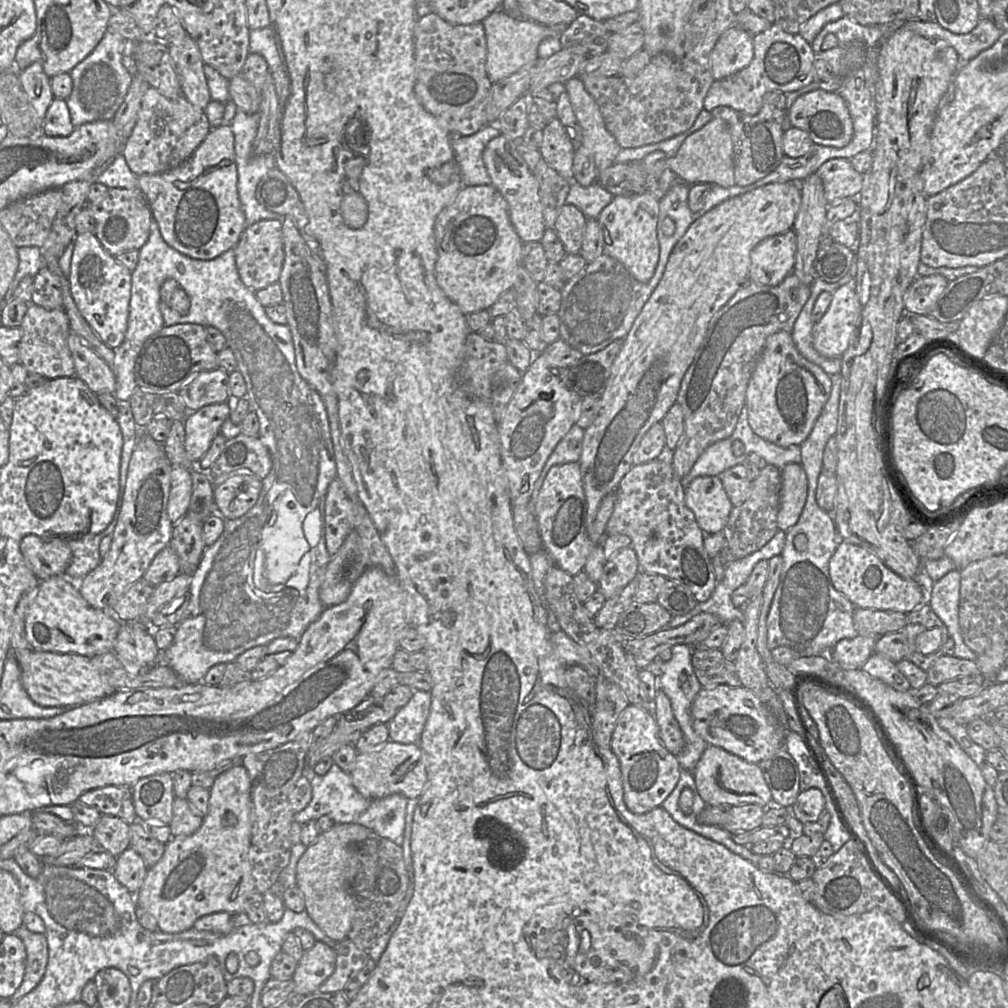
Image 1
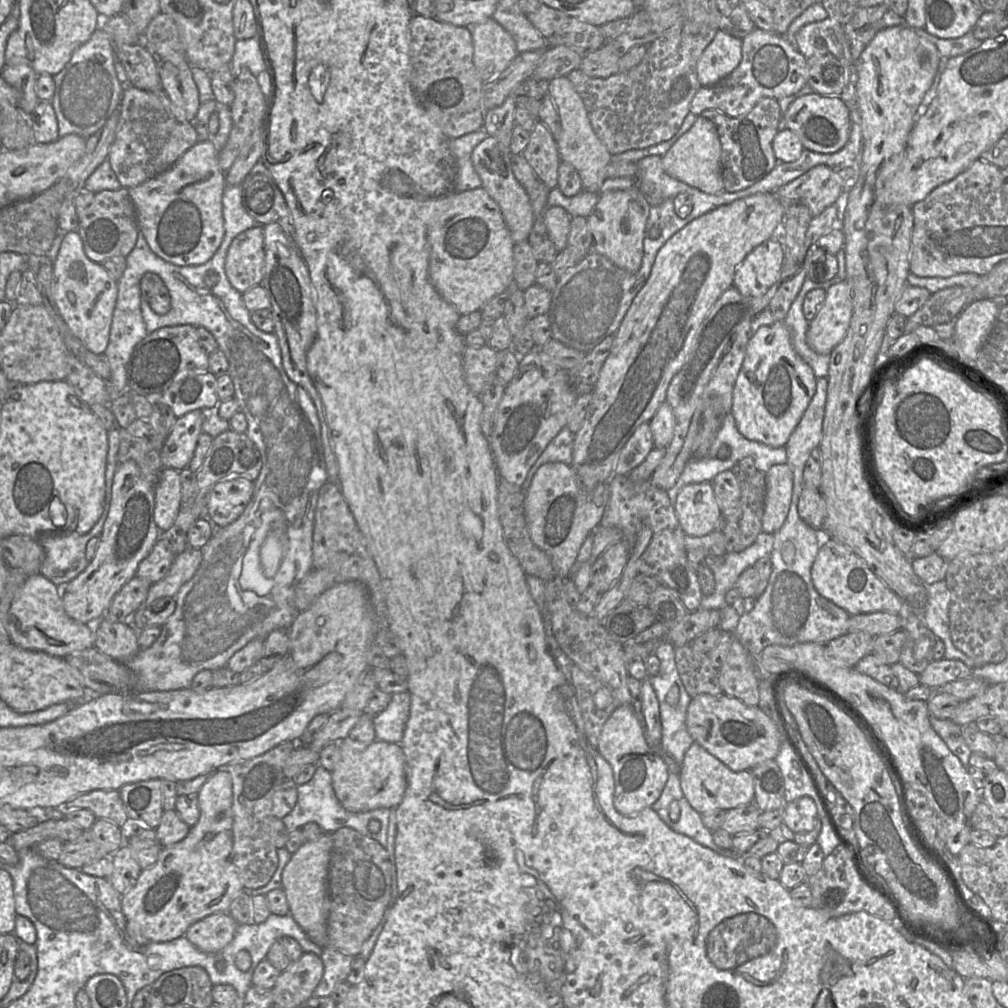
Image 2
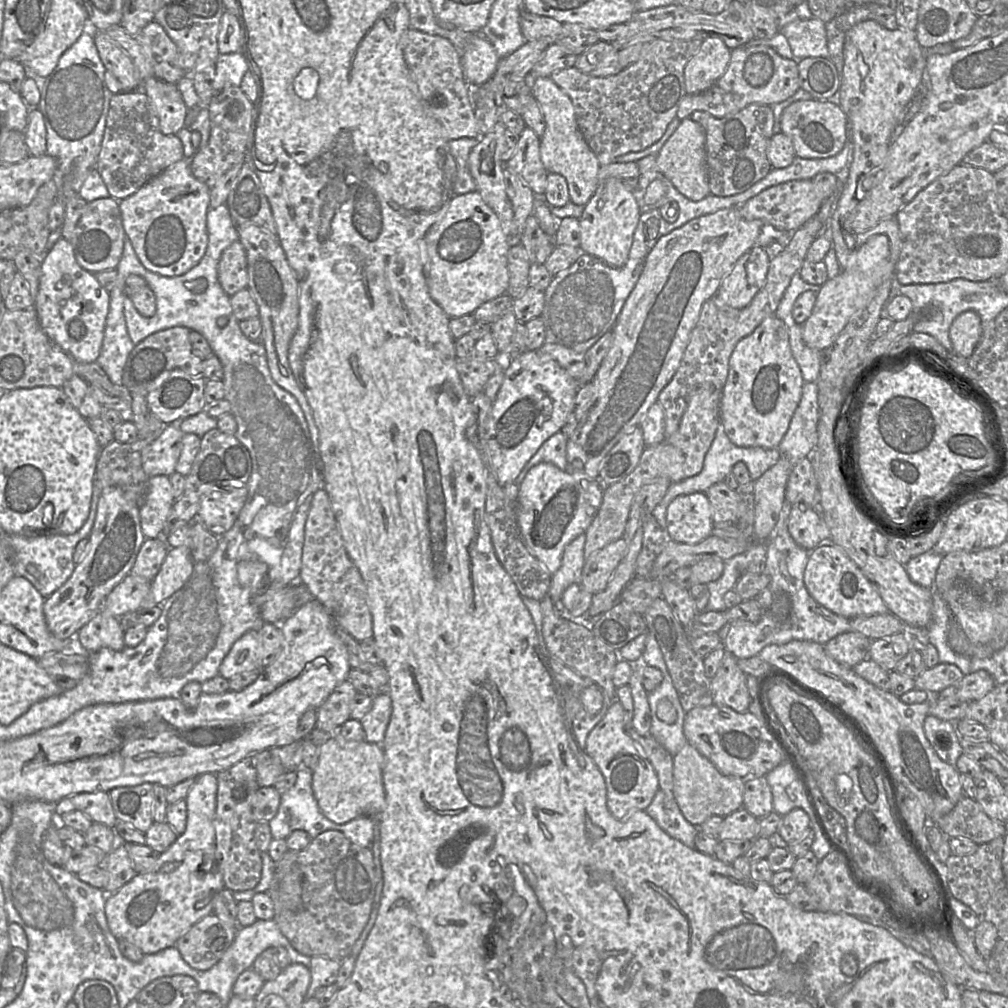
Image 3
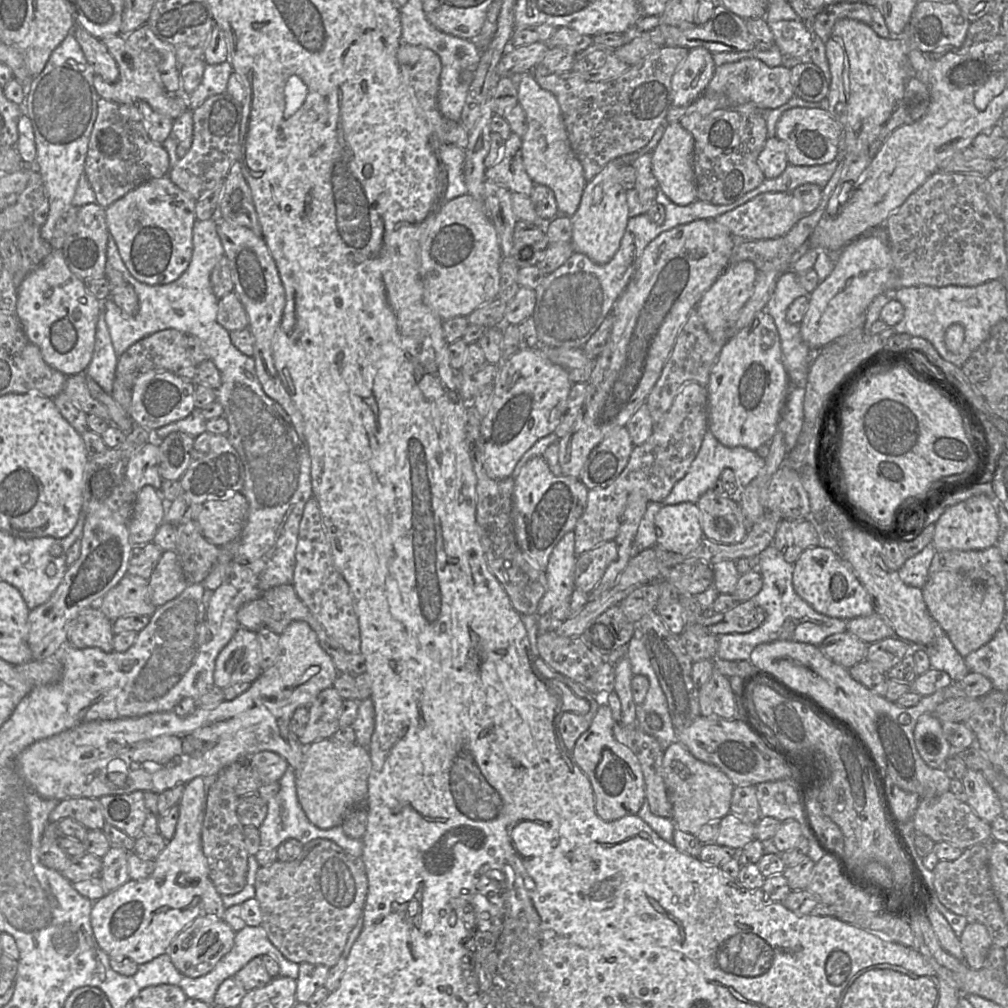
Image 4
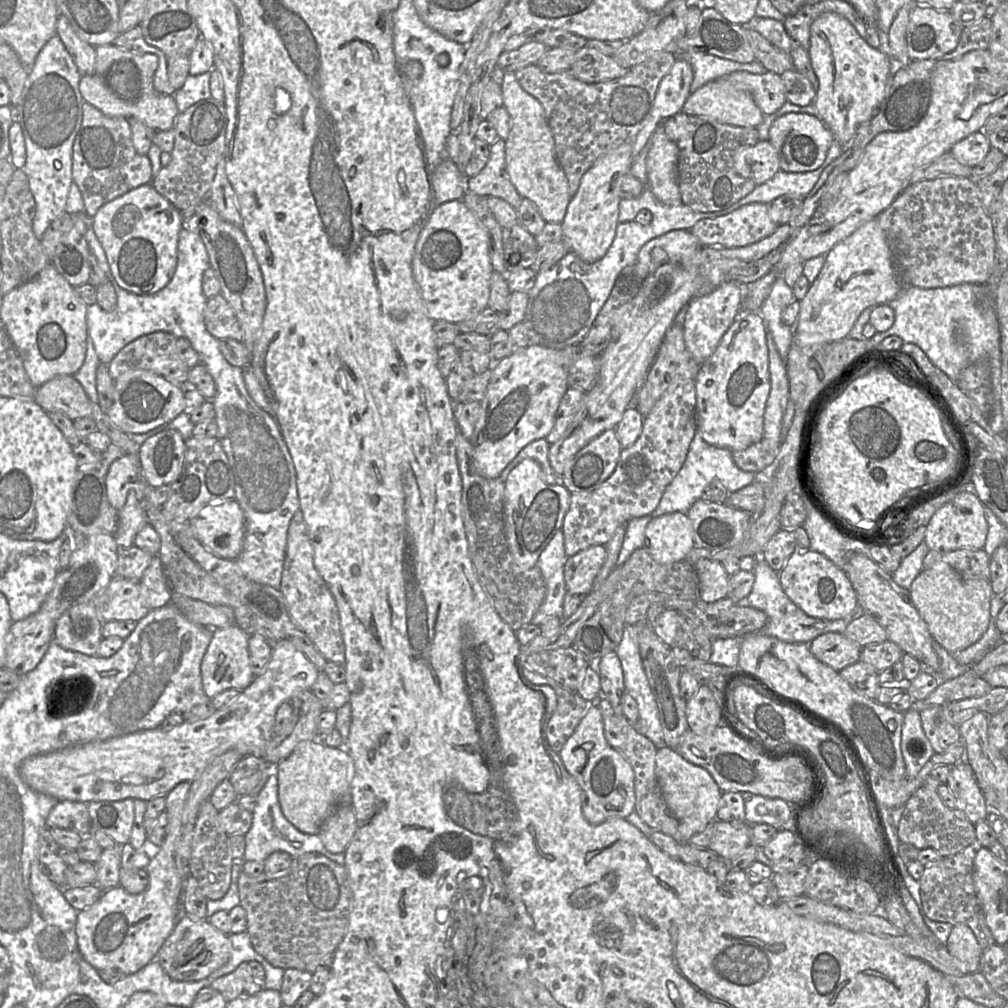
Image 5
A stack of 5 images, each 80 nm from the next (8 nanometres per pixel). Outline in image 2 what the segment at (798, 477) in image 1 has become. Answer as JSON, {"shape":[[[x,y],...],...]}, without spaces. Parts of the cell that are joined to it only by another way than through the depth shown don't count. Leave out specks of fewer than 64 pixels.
{"shape":[[[787,464],[772,466],[765,472],[766,494],[762,532],[774,534],[785,522],[793,492],[793,472]]]}

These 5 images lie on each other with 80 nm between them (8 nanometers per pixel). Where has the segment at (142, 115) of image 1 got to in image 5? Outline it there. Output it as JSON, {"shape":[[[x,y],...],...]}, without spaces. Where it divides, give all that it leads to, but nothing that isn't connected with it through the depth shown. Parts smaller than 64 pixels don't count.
{"shape":[[[88,103],[82,111],[81,129],[73,145],[72,178],[82,194],[85,214],[92,217],[104,204],[151,183],[155,174],[147,154],[139,154],[134,148],[128,119],[106,116]]]}

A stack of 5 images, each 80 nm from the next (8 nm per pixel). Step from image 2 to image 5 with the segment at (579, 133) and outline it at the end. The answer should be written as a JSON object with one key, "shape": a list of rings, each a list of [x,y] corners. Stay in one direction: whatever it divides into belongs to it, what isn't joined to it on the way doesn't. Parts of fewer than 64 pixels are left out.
{"shape":[[[504,72],[501,83],[503,107],[511,120],[505,141],[508,176],[515,192],[534,203],[545,222],[561,223],[572,198],[568,180],[556,159],[554,138],[543,106],[520,86],[514,73]]]}

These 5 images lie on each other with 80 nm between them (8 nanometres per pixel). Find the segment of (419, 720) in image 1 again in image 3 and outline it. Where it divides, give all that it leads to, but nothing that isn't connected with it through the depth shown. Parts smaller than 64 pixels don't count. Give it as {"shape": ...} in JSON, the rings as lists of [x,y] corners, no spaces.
{"shape":[[[381,694],[372,697],[372,699],[370,711],[360,722],[365,732],[365,741],[381,745],[391,717],[391,698],[388,694]]]}

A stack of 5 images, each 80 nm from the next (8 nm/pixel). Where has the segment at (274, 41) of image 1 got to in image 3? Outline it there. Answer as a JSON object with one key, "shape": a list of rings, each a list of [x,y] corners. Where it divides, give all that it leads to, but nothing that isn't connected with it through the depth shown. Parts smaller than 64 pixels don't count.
{"shape":[[[241,52],[220,55],[215,63],[212,89],[220,92],[225,88],[239,86],[247,72],[249,72],[248,63]]]}

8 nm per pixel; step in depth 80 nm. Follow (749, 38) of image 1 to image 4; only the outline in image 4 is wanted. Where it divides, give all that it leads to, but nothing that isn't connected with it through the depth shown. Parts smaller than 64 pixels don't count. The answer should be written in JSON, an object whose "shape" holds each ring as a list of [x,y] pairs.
{"shape":[[[704,47],[689,51],[671,79],[672,106],[688,106],[707,88],[716,70],[713,53]]]}

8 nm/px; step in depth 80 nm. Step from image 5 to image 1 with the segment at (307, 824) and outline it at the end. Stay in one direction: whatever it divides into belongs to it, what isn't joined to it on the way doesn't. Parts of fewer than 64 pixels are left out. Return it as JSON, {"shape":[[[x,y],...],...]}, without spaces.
{"shape":[[[389,741],[370,752],[359,752],[349,774],[358,792],[368,799],[400,794],[409,800],[415,800],[421,795],[427,782],[423,753],[417,743],[400,744]]]}

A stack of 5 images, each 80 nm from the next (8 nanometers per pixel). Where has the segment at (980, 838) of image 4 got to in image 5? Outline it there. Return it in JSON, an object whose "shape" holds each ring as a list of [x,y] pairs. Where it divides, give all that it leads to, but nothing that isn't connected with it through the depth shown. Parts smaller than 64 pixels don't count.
{"shape":[[[924,787],[914,792],[903,806],[896,835],[900,844],[909,844],[917,849],[932,848],[945,858],[949,858],[971,845],[976,837],[975,825],[968,821],[963,811],[945,806],[936,791]]]}

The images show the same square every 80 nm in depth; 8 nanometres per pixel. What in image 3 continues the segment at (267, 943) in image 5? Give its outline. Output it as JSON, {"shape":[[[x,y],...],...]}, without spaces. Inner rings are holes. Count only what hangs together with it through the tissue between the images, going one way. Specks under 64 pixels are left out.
{"shape":[[[326,831],[311,840],[303,851],[288,851],[275,865],[274,878],[266,893],[274,902],[273,920],[292,948],[309,957],[326,957],[341,961],[351,954],[370,915],[376,908],[383,889],[383,872],[380,860],[379,844],[361,845],[349,839],[343,832]],[[289,869],[299,869],[302,875],[302,909],[294,912],[283,908],[276,891],[276,883]]]}

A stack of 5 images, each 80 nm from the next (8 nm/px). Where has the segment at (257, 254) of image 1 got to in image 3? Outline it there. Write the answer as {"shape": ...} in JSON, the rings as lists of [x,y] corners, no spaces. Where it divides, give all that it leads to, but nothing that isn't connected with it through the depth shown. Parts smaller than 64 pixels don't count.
{"shape":[[[236,240],[222,253],[218,264],[218,280],[228,295],[233,295],[248,285],[248,262],[243,244]]]}

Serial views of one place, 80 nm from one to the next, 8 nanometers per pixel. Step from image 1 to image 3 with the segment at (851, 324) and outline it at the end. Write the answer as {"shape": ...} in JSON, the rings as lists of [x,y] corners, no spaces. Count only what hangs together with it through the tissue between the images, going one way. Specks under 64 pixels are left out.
{"shape":[[[874,235],[857,249],[852,250],[847,265],[840,273],[828,279],[816,293],[816,301],[809,318],[802,324],[802,339],[810,348],[822,352],[829,348],[845,328],[849,320],[861,312],[873,299],[882,282],[894,274],[894,264],[891,261],[889,240],[885,235]]]}

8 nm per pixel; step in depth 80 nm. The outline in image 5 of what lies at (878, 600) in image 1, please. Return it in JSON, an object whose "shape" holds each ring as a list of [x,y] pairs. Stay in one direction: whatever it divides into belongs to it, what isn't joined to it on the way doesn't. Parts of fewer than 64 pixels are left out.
{"shape":[[[794,552],[779,571],[779,581],[788,598],[811,617],[835,620],[858,611],[857,594],[847,573],[819,552]]]}

